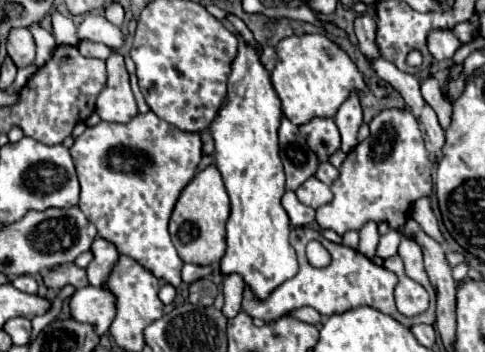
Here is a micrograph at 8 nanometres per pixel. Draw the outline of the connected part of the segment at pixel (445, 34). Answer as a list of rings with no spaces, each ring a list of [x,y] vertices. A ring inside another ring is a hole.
[[[432,29],[428,35],[428,51],[434,57],[452,57],[458,47],[462,47],[462,43],[450,29]]]

